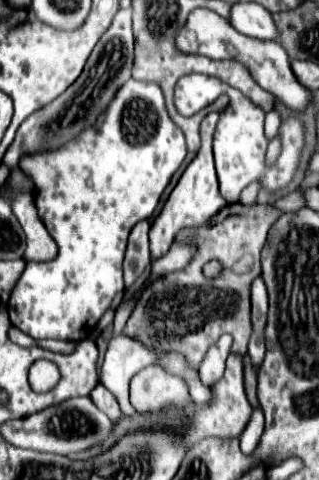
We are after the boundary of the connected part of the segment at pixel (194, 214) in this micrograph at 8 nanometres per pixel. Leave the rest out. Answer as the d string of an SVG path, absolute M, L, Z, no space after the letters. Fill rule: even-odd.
M210 113L202 121L202 125L200 125L202 147L200 147L198 155L192 159L192 163L186 167L186 171L182 173L178 185L172 189L172 193L170 193L168 201L164 203L160 215L152 223L152 229L150 229L152 259L162 257L166 253L166 249L170 249L170 245L172 245L174 237L178 235L178 231L182 231L186 227L200 227L210 217L214 217L214 213L218 213L220 209L226 207L226 201L218 191L218 179L216 179L214 157L212 157L212 135L214 135L214 129L216 129L216 121L218 121L218 113Z

